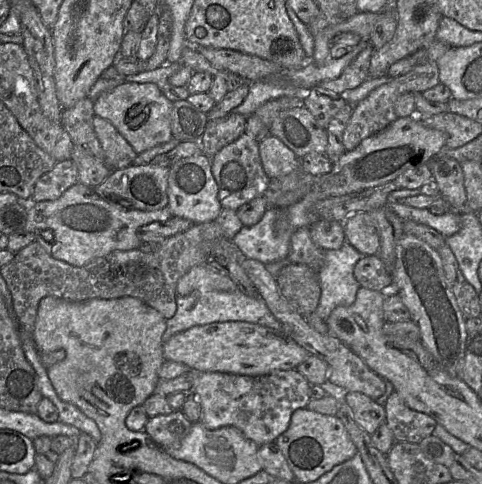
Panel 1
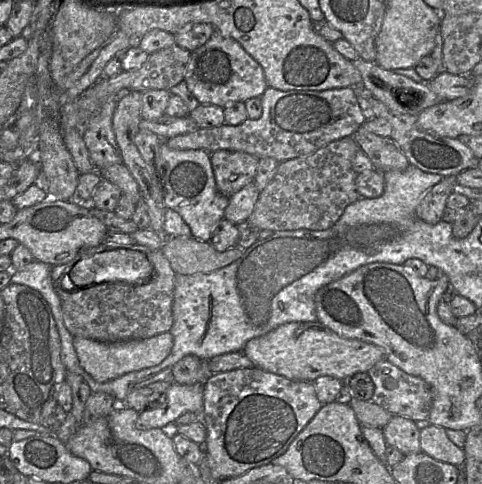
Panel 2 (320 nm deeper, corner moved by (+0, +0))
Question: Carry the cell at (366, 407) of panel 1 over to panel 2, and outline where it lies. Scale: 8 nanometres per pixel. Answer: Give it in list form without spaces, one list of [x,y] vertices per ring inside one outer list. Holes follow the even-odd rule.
[[[392,416],[382,431],[387,445],[395,447],[403,455],[421,452],[420,430],[412,420]]]

